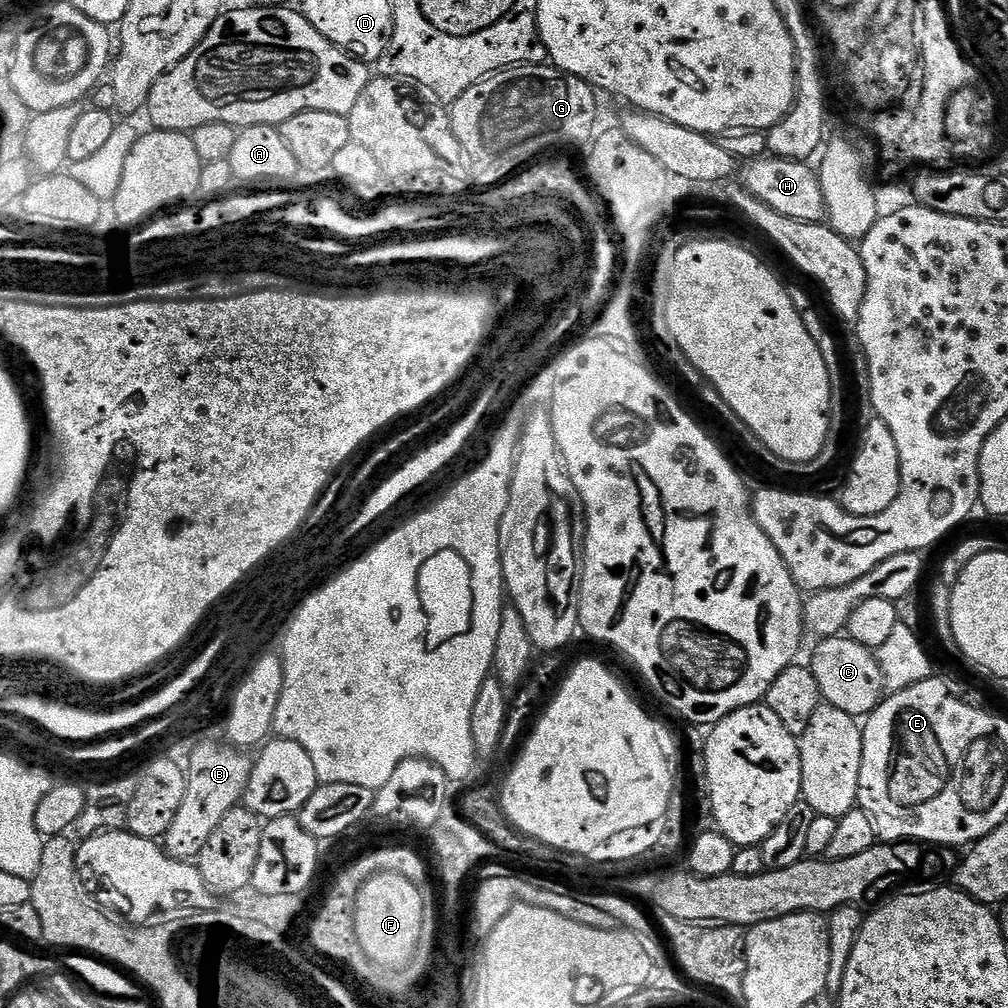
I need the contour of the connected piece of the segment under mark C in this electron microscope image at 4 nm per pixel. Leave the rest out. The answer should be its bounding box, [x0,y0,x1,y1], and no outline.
[810,636,886,718]

